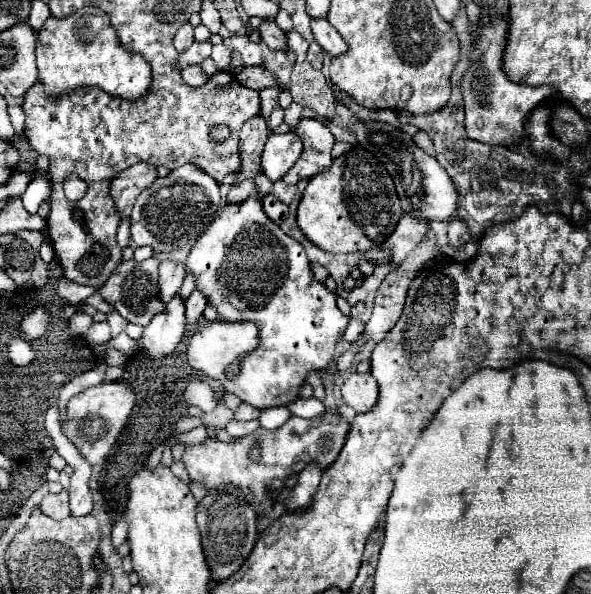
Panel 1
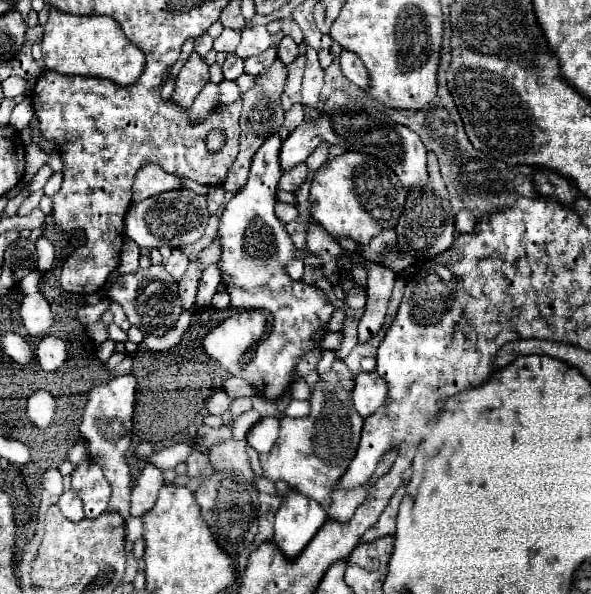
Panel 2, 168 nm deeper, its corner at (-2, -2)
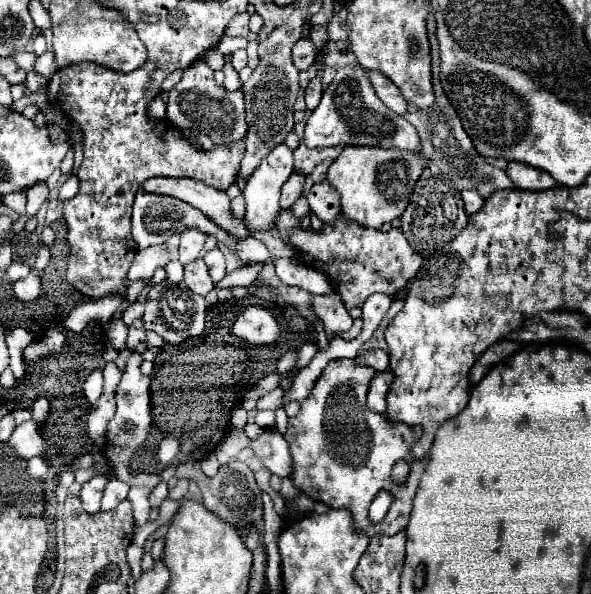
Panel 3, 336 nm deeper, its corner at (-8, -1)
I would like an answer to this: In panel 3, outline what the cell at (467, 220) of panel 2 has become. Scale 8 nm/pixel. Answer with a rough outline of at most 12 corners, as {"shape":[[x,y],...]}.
{"shape":[[463,189],[461,197],[467,215],[483,207],[483,197],[477,189]]}

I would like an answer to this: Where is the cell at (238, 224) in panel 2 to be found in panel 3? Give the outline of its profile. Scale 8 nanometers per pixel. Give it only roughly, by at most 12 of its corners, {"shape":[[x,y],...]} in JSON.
{"shape":[[281,143],[247,179],[245,221],[269,229],[277,221],[293,151]]}

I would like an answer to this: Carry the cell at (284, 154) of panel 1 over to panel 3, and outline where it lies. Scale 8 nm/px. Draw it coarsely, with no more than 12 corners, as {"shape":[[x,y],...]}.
{"shape":[[347,65],[305,127],[309,147],[421,151],[415,127]]}

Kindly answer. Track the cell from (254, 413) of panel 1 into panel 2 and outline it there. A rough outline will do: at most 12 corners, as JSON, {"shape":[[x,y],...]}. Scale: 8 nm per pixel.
{"shape":[[249,410],[235,420],[233,436],[243,440],[261,414]]}

